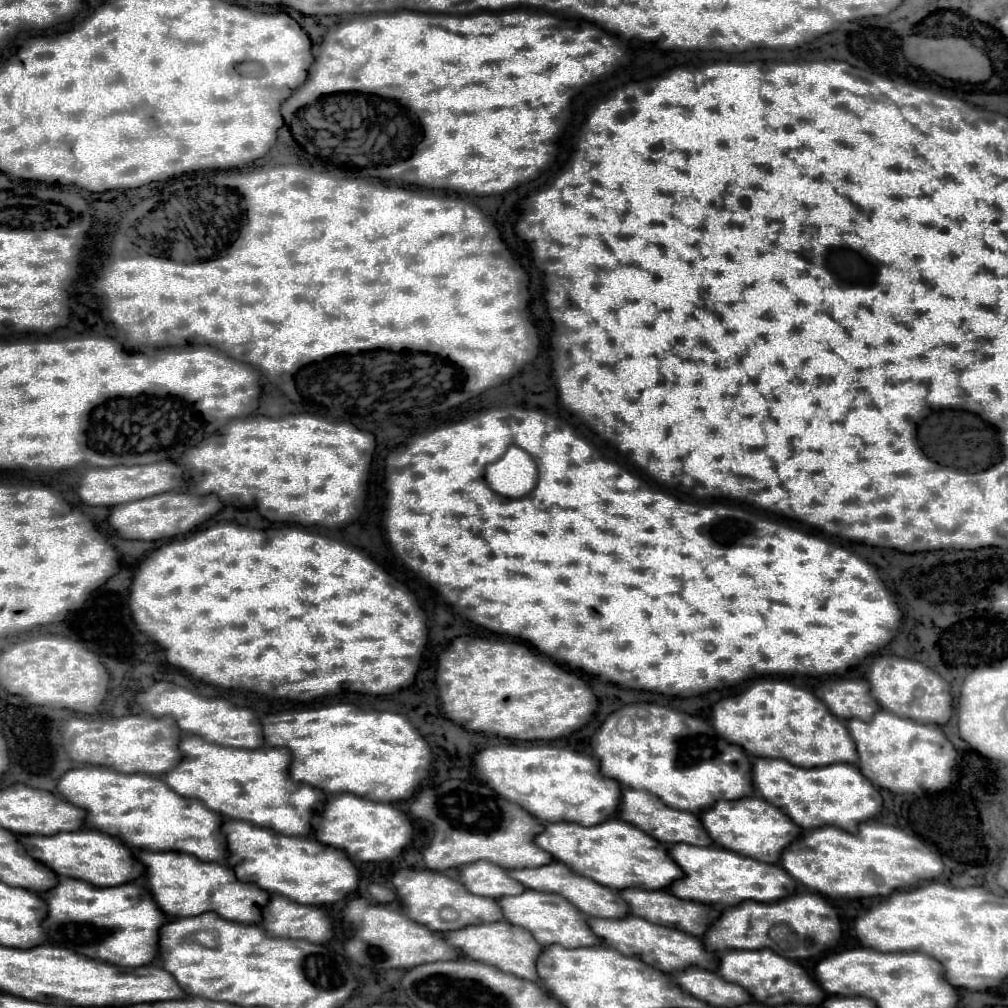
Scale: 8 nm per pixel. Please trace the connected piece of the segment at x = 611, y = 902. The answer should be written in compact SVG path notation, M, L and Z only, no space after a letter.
M555 861L555 863L543 865L543 867L533 867L533 869L513 869L513 871L509 871L509 875L513 879L517 879L519 883L523 883L527 889L535 889L535 891L543 891L543 893L557 893L557 895L565 897L567 901L571 901L577 909L581 909L589 917L621 919L621 917L629 915L629 907L621 899L619 891L603 887L603 885L599 885L593 879L587 879L583 875L575 875L565 863Z

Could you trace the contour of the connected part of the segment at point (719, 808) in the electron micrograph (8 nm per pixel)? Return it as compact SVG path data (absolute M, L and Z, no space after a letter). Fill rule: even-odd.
M745 797L739 801L717 801L711 809L701 813L701 821L721 847L735 853L759 859L763 863L779 863L781 853L801 835L801 827L791 821L789 815L769 805L761 797Z

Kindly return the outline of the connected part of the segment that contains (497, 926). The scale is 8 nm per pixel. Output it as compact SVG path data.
M497 921L497 923L485 923L485 925L471 925L459 931L451 931L445 933L445 939L459 947L469 959L473 961L481 961L493 967L499 967L505 973L513 973L521 979L529 979L533 983L539 983L539 975L537 975L537 959L543 953L543 947L539 943L535 943L533 935L517 925L511 925L509 921Z

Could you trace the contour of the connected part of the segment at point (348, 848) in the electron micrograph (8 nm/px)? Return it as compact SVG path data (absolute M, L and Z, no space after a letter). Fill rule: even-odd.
M351 793L331 795L323 807L323 817L315 817L313 825L321 843L343 849L355 863L393 859L401 855L415 837L413 823L401 809L391 803L379 803Z

